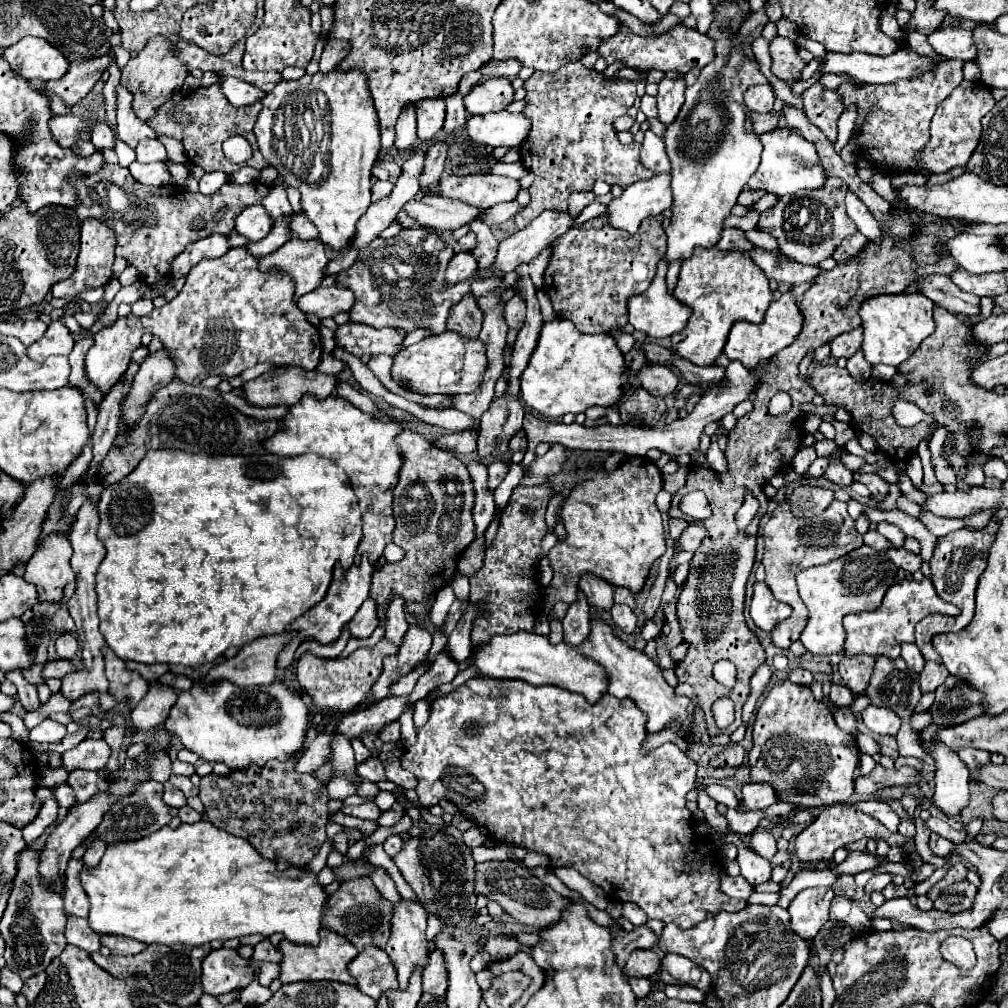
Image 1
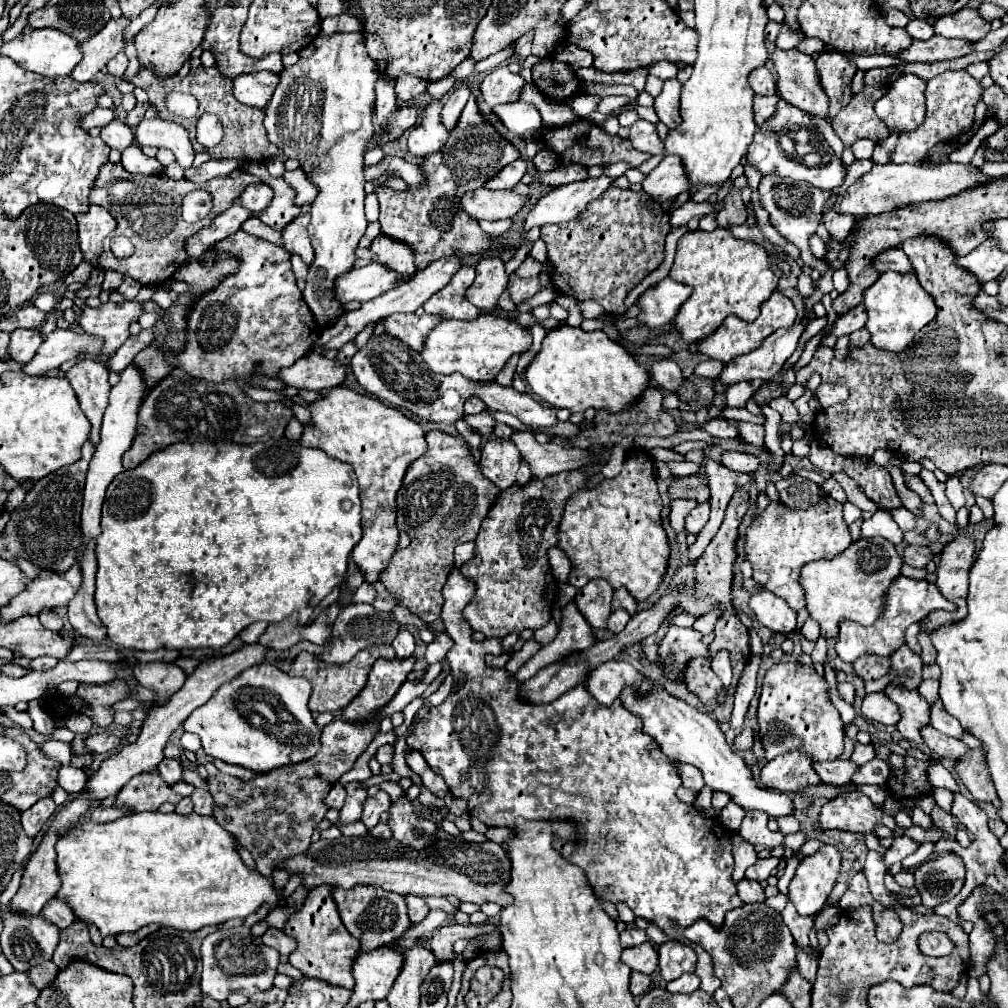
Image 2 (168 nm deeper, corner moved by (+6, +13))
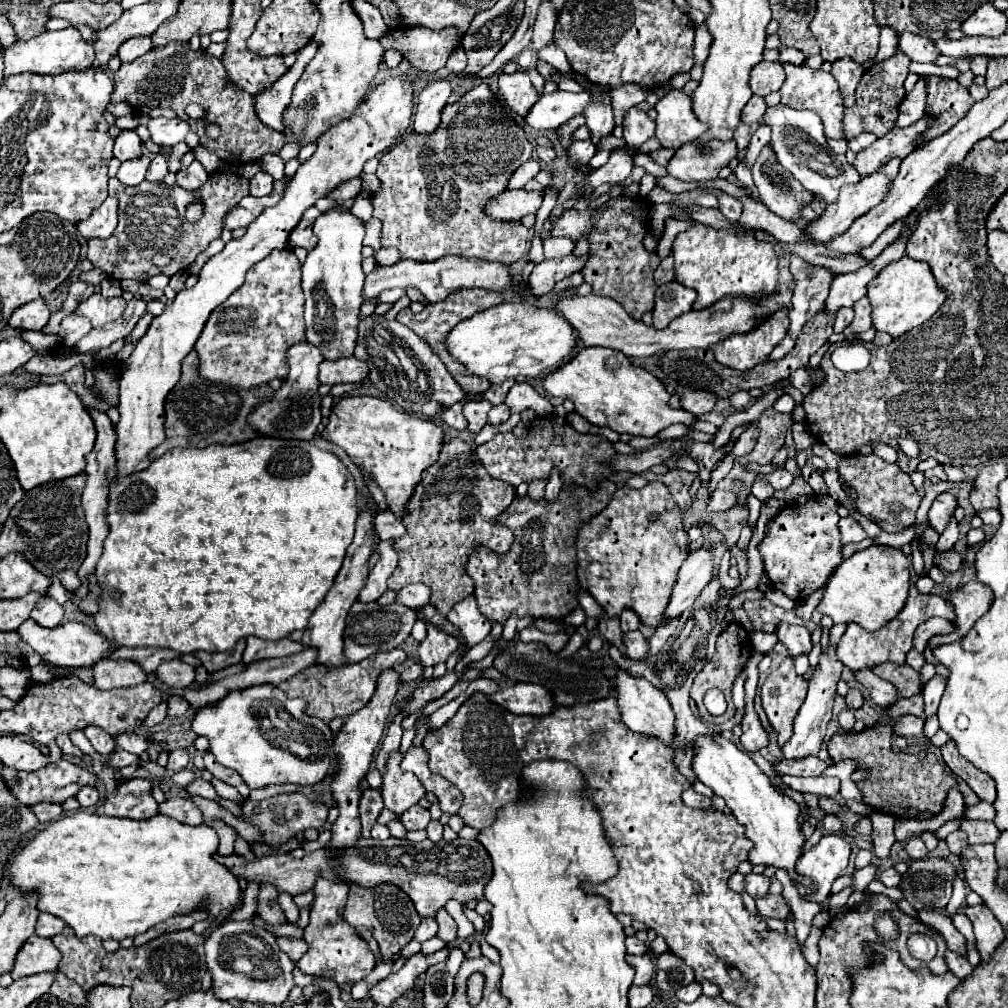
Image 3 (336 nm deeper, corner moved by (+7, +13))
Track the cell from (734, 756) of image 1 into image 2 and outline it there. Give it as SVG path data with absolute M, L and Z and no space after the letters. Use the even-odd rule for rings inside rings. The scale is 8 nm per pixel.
M743 728L741 734L735 738L733 746L735 746L735 750L749 750L753 746L753 732L751 732L751 728Z

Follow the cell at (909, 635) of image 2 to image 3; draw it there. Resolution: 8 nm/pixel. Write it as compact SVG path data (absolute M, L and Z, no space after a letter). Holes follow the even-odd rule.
M930 618L926 620L924 624L918 626L916 634L914 634L914 648L918 652L924 652L924 648L928 646L928 640L934 638L934 636L940 636L940 634L950 634L954 632L956 626L950 622L950 620L944 620L944 618Z

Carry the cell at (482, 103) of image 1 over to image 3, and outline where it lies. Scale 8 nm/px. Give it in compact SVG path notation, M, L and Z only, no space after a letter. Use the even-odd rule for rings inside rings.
M518 70L514 74L500 74L498 84L500 84L500 96L522 118L526 116L526 110L530 110L530 106L534 106L534 102L540 98L540 94L532 86L528 74L522 70Z

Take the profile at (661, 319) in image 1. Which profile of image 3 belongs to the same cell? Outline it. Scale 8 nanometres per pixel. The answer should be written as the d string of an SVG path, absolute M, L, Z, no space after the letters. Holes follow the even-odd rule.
M668 282L656 290L656 308L654 308L654 328L666 328L674 318L692 310L696 300L696 290L684 288L682 284Z

